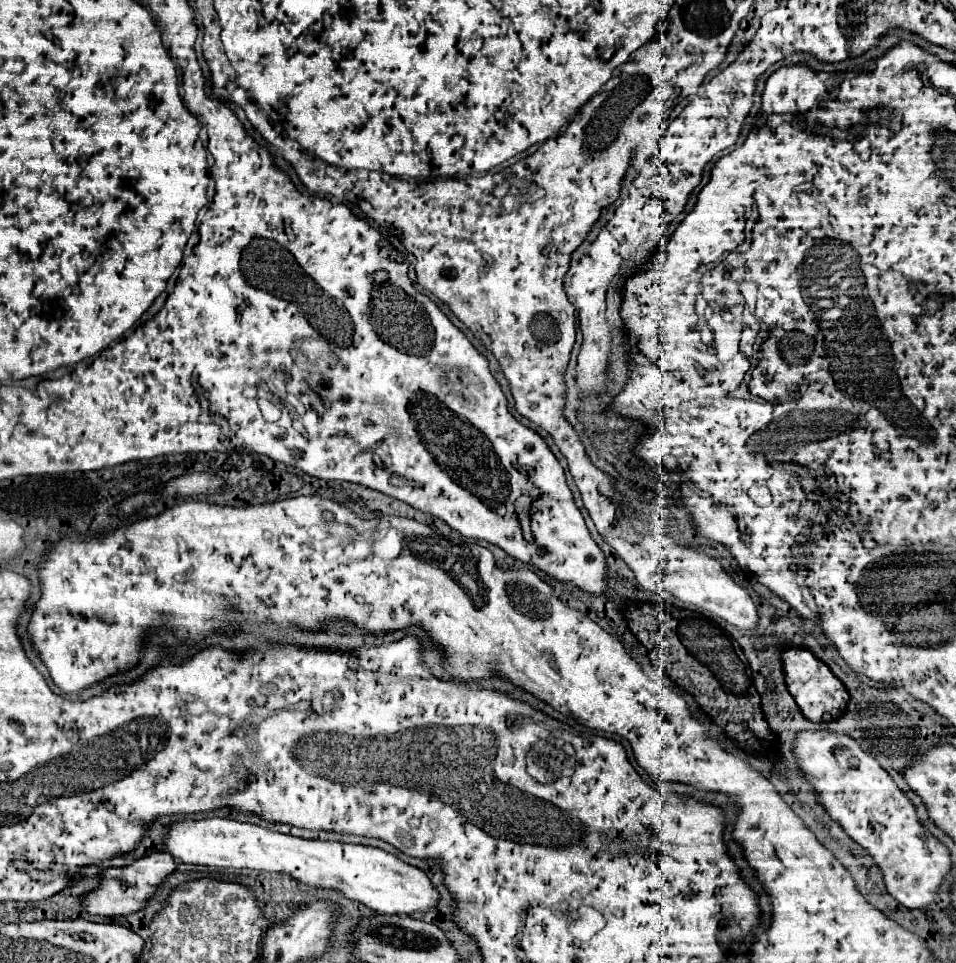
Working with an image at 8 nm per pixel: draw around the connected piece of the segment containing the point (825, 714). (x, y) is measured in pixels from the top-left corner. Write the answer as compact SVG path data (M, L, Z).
M800 646L784 648L782 650L782 668L784 668L788 692L794 696L802 714L810 722L832 722L832 718L836 720L842 714L842 710L848 704L848 692L846 692L844 684L832 674L832 670L820 658L816 658L810 650L800 648Z

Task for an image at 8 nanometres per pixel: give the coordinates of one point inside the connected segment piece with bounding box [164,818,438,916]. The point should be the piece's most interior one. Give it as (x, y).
(380, 881)

